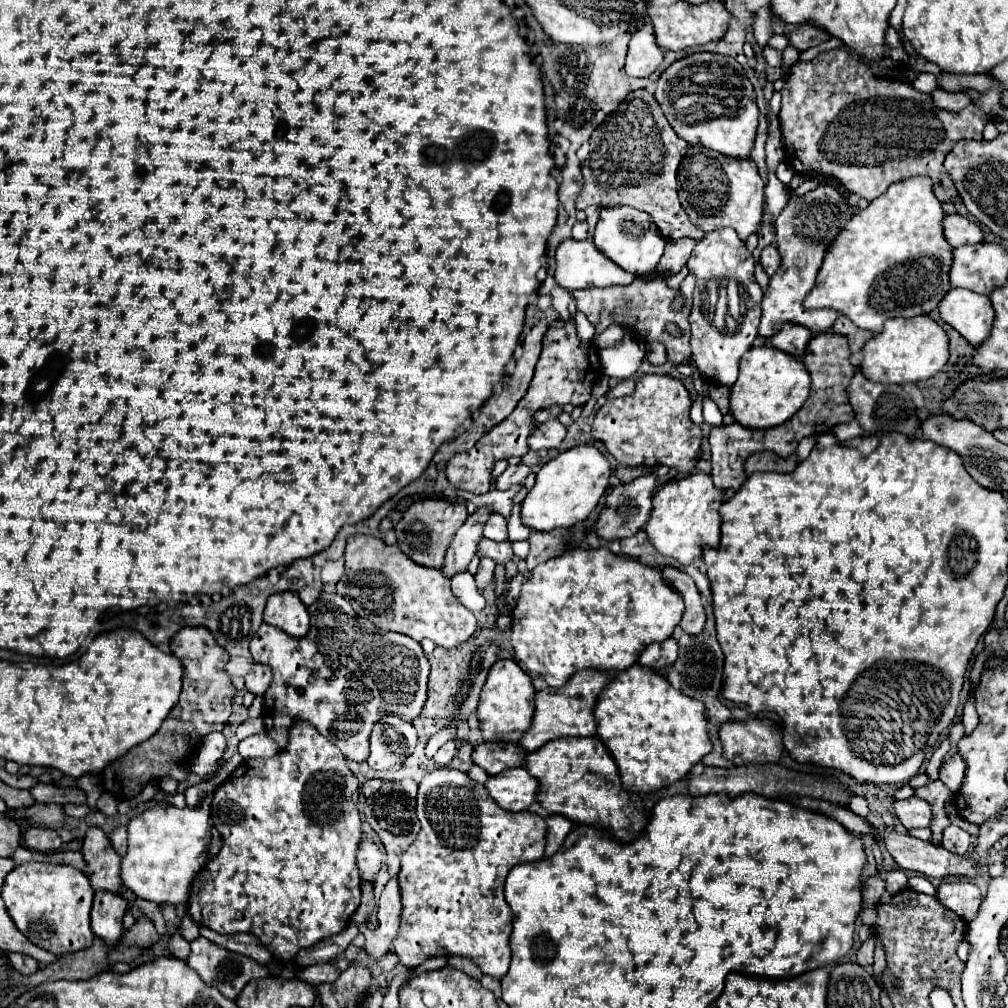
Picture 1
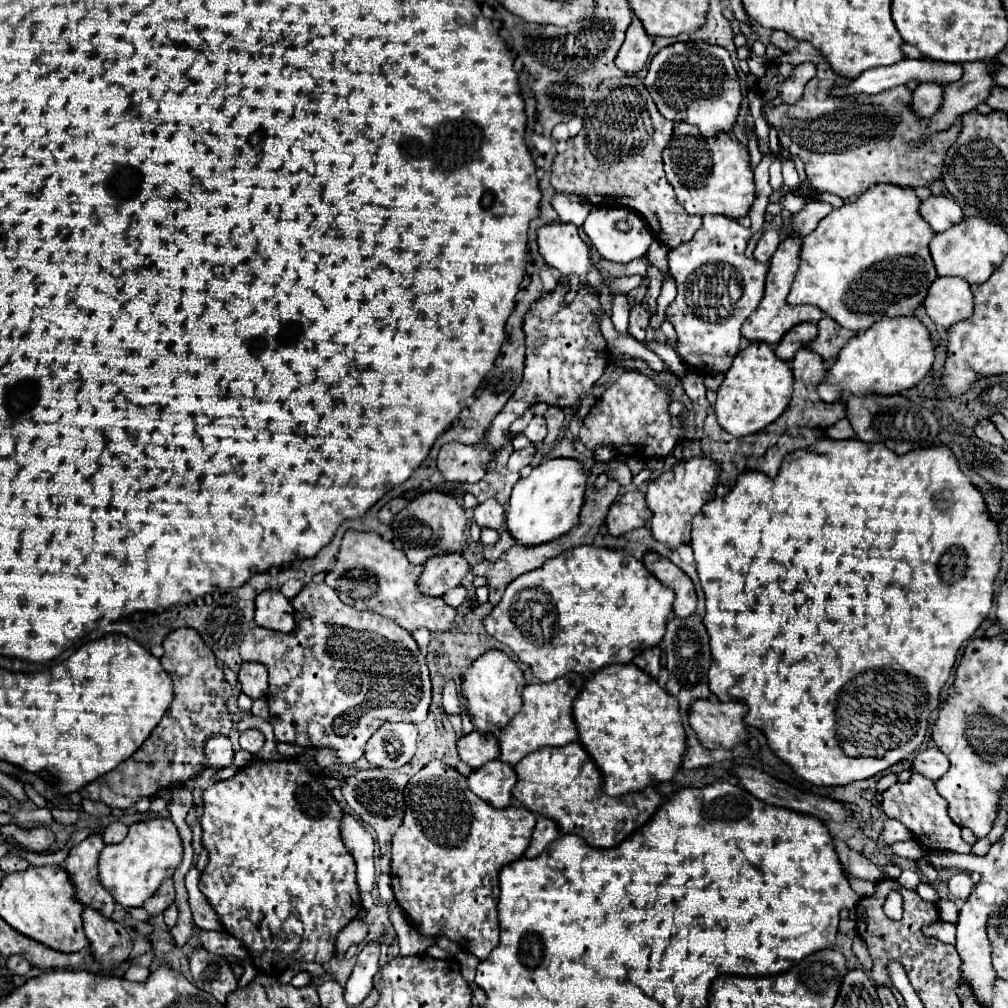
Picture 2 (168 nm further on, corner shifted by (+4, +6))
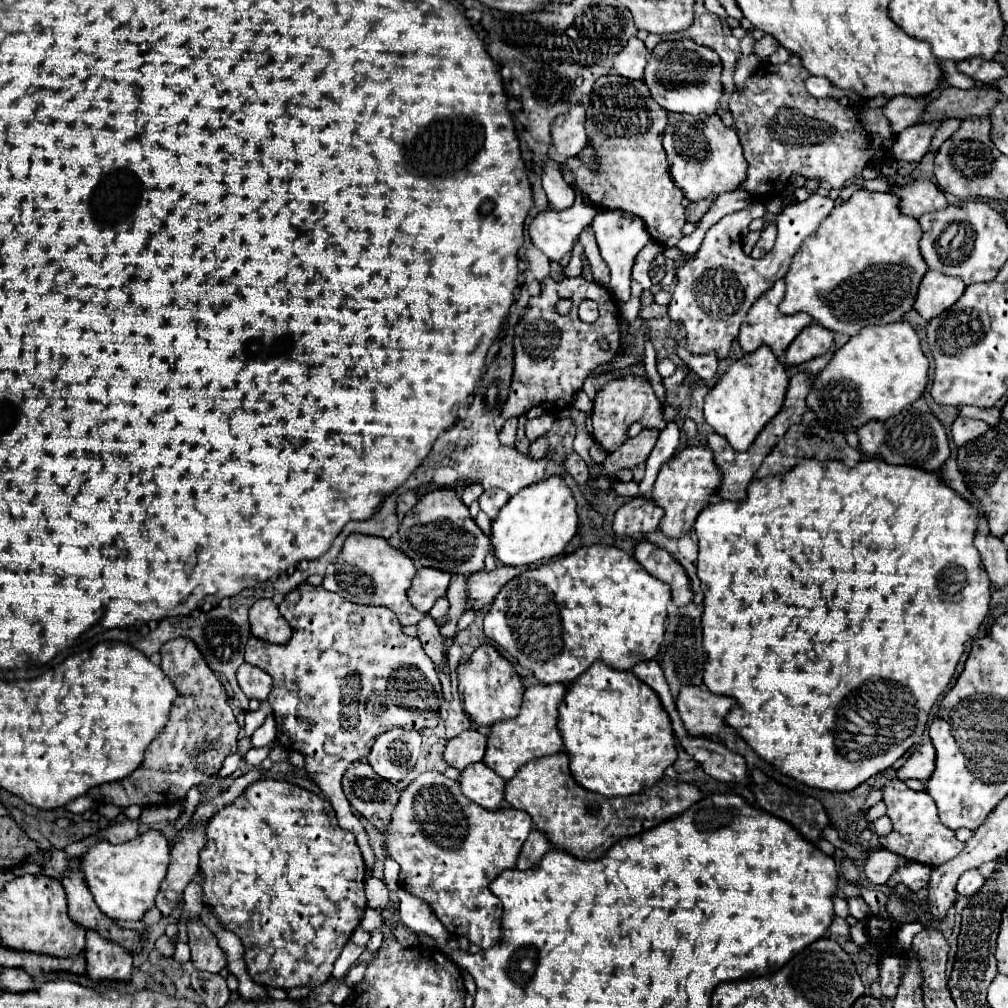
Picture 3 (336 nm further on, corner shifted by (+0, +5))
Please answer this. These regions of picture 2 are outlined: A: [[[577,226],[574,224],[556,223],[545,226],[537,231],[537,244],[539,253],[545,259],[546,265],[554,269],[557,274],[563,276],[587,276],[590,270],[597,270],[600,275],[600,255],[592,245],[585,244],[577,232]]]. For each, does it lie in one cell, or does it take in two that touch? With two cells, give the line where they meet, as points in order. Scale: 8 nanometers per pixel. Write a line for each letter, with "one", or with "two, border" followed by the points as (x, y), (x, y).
A: one

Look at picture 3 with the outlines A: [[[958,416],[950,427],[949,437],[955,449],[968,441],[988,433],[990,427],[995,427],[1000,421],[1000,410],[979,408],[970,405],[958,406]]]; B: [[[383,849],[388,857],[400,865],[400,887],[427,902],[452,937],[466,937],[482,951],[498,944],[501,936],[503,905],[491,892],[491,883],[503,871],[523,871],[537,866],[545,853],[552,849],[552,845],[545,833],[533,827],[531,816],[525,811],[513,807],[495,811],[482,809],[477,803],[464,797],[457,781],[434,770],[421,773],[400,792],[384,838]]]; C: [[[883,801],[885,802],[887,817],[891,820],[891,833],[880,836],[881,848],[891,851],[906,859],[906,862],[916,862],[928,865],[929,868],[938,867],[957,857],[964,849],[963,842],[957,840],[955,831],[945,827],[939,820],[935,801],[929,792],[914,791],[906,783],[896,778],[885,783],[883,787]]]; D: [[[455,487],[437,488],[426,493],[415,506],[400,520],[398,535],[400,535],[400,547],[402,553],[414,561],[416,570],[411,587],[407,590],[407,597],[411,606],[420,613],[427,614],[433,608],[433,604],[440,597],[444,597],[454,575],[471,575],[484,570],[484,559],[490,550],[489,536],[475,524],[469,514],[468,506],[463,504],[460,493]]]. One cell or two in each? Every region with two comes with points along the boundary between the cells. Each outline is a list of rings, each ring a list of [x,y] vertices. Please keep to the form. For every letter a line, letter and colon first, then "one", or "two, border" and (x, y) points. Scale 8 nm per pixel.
A: two, border (957, 416), (984, 420), (990, 426)
B: two, border (534, 828), (520, 847), (515, 862), (516, 868)
C: one
D: two, border (417, 569), (420, 566), (430, 566), (445, 570), (452, 575)

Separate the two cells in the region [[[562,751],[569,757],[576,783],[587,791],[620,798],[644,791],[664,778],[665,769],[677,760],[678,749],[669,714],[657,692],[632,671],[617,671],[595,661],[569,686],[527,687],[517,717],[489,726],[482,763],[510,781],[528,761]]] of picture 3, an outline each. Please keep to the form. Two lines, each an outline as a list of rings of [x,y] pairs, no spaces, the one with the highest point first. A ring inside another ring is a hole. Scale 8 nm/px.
[[[595,661],[576,681],[566,686],[558,712],[557,724],[563,739],[563,752],[569,757],[570,773],[587,791],[608,798],[634,795],[664,778],[665,769],[677,760],[676,737],[669,714],[661,705],[657,692],[632,671],[617,671],[603,661]]]
[[[562,683],[538,684],[527,687],[524,691],[520,713],[514,719],[503,720],[489,726],[487,745],[482,763],[495,770],[502,780],[510,781],[519,768],[532,759],[556,755],[564,750],[563,739],[559,732],[558,708],[566,685]]]

